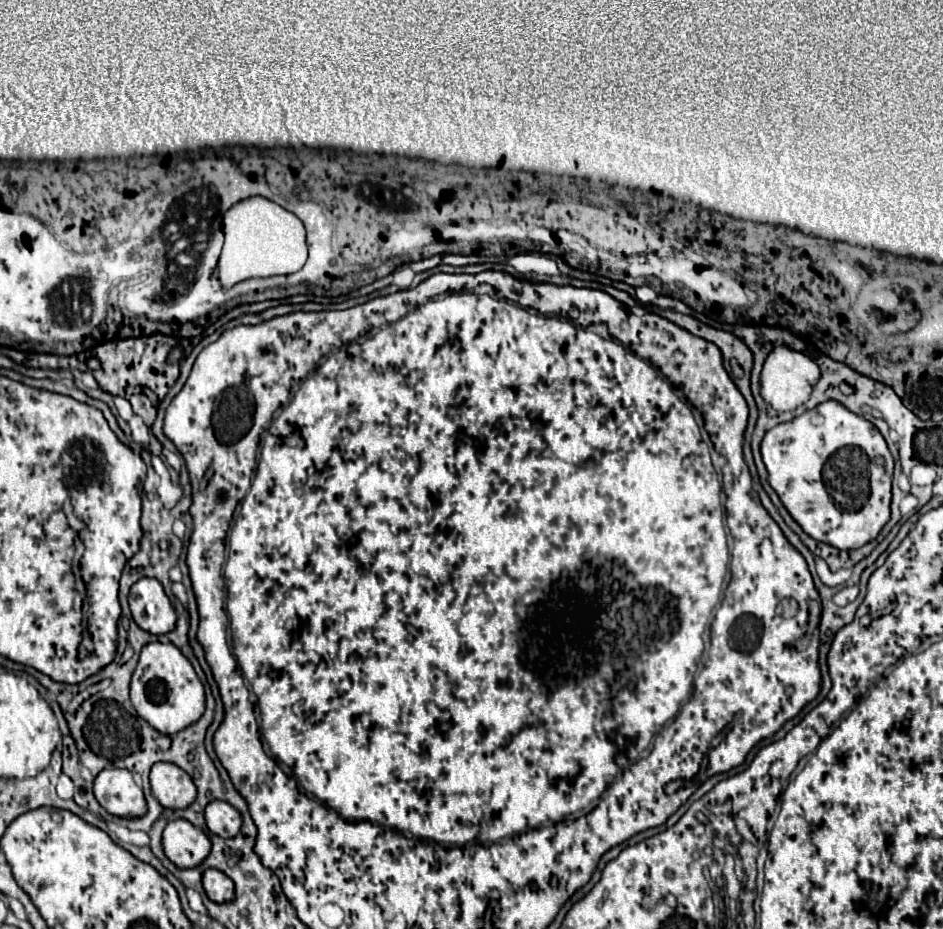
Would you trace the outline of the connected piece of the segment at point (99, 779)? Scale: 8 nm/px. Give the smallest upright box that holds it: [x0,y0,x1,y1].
[94,768,148,818]

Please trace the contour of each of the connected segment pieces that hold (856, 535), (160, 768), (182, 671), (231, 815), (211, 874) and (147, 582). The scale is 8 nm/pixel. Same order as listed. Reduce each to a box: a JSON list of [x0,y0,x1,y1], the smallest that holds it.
[[762,400,894,550],[150,764,196,810],[130,642,206,734],[206,800,242,838],[202,870,234,904],[130,578,178,634]]

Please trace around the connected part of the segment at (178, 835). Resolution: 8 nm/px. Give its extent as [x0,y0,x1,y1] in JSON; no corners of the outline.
[164,820,212,868]

